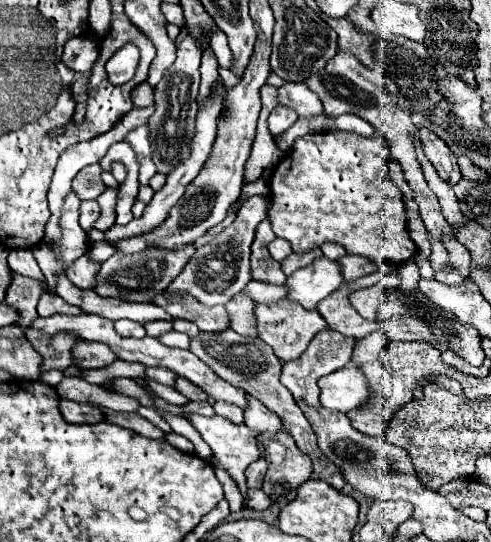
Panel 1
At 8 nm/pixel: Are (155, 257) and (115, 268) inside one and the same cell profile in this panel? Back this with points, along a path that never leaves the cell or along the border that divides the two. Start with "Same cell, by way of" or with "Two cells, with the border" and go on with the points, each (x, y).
Same cell, by way of (136, 262)

